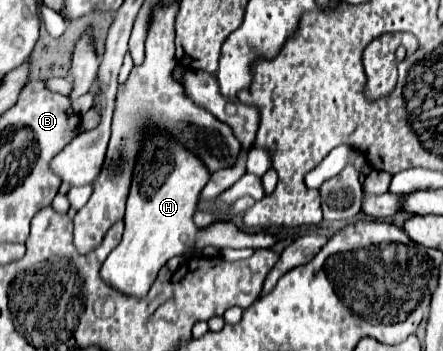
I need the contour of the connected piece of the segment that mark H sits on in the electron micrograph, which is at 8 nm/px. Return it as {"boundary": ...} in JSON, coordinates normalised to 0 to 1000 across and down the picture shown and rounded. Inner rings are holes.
{"boundary":[[[336,387],[327,433],[309,444],[309,479],[300,479],[278,684],[242,729],[228,764],[228,792],[287,843],[323,849],[363,758],[372,758],[391,729],[413,729],[422,707],[440,701],[449,712],[445,724],[454,724],[463,701],[490,701],[492,709],[612,707],[625,689],[625,672],[612,661],[553,661],[519,632],[488,632],[467,655],[449,655],[436,638],[449,553],[472,519],[472,501],[463,467],[454,467],[454,456],[431,433],[418,433],[400,399],[381,399],[381,387]]]}

